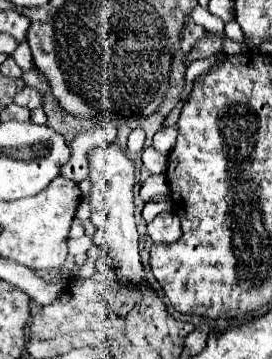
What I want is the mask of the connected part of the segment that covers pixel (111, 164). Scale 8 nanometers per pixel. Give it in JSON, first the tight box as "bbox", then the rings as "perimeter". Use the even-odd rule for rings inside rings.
{"bbox":[89,144,145,286],"perimeter":[[[107,144],[107,146],[99,146],[93,152],[89,152],[89,166],[91,166],[91,220],[97,228],[93,240],[97,246],[101,246],[107,252],[108,258],[103,263],[103,268],[96,268],[96,272],[101,274],[109,274],[111,270],[117,272],[117,278],[123,284],[133,282],[135,286],[139,286],[145,280],[145,272],[143,272],[143,264],[139,258],[139,250],[137,250],[137,228],[135,228],[135,204],[133,204],[133,182],[135,182],[135,166],[133,162],[121,152],[121,148],[117,144]]]}

